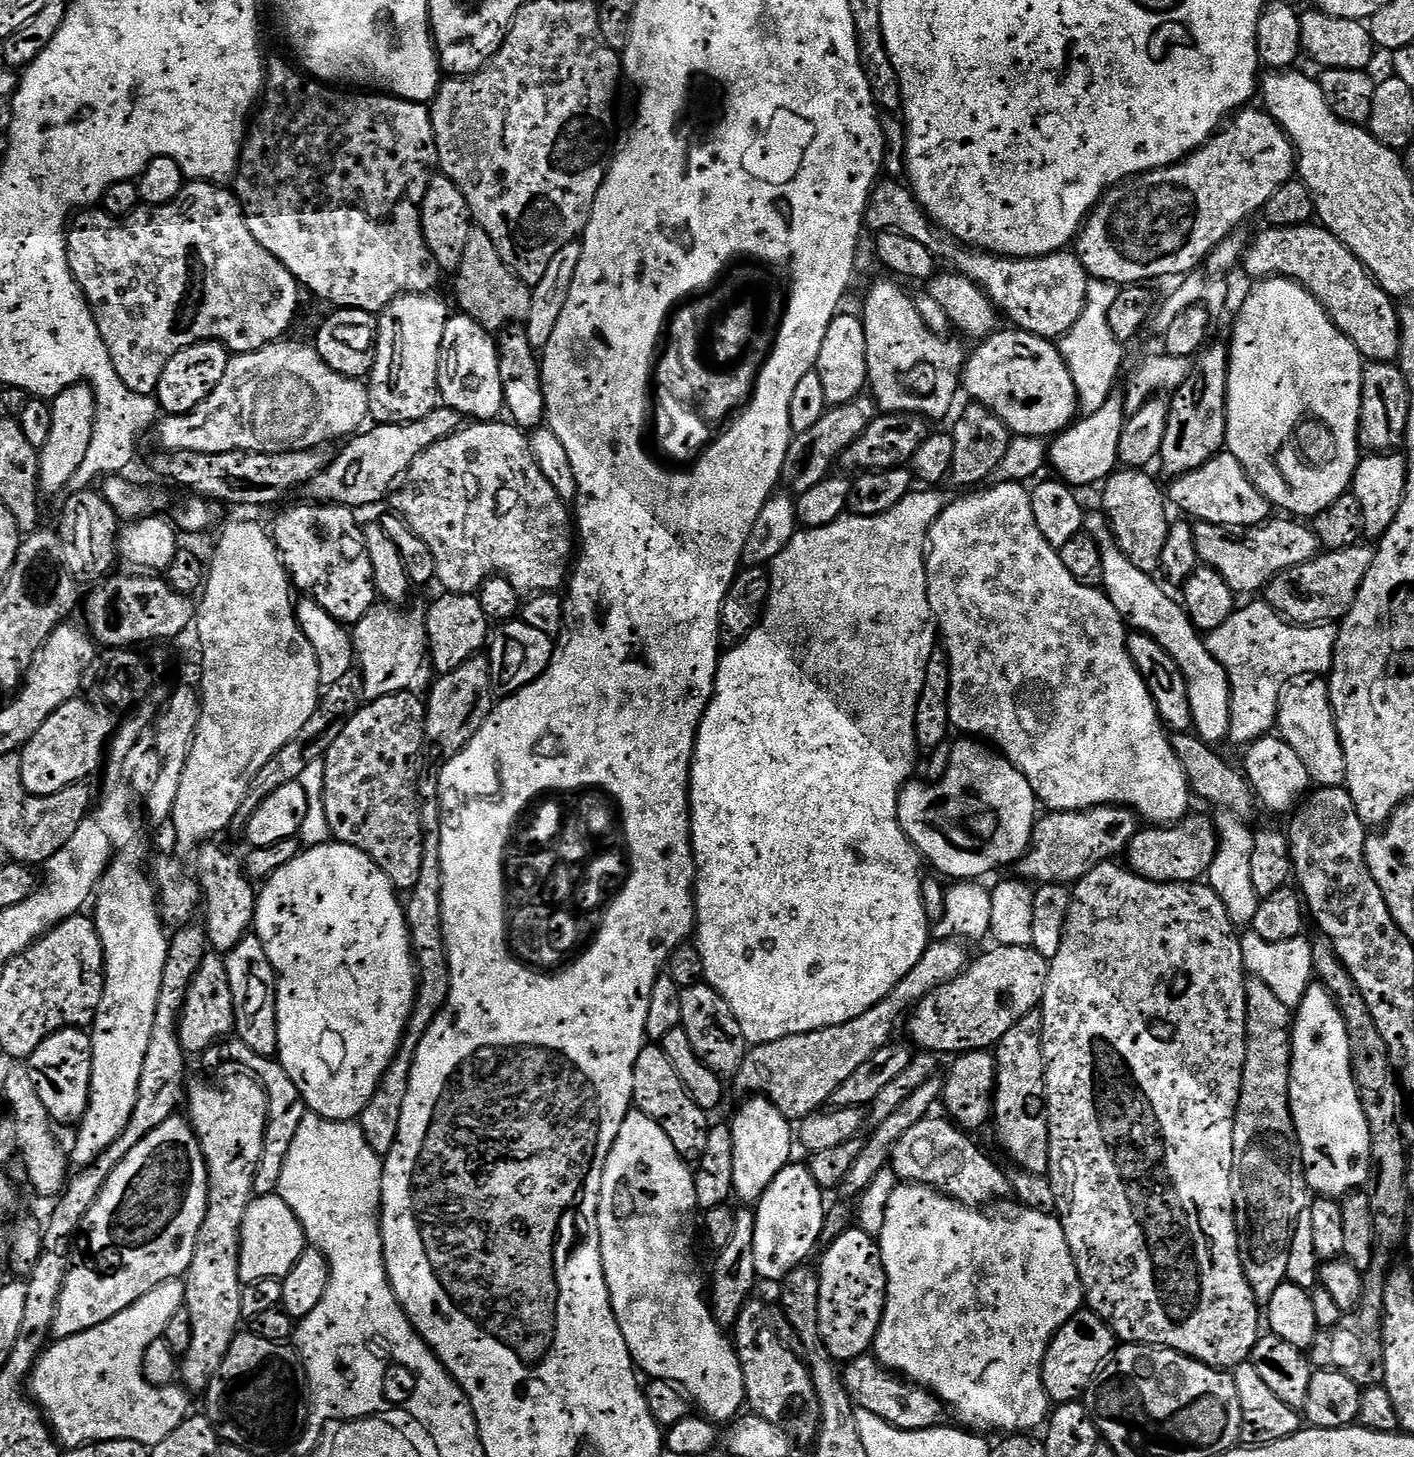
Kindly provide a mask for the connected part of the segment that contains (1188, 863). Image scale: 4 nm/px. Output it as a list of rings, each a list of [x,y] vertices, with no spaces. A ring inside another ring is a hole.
[[[1189,814],[1171,826],[1144,826],[1130,838],[1127,867],[1155,884],[1191,884],[1207,877],[1216,857],[1216,825],[1213,817]]]

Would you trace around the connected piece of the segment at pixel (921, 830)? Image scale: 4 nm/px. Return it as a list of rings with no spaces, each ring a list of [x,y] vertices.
[[[960,738],[952,744],[948,770],[936,788],[923,779],[913,778],[904,785],[898,798],[898,822],[906,838],[910,838],[927,863],[929,860],[937,868],[935,871],[941,877],[953,876],[951,879],[956,882],[972,882],[995,868],[1015,865],[1028,849],[1032,827],[1038,819],[1038,801],[1030,782],[1001,753],[988,752],[986,747],[975,739]]]

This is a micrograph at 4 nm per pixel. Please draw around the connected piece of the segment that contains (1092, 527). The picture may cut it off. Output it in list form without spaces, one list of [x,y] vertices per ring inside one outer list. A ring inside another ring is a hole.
[[[1089,515],[1086,528],[1100,545],[1102,554],[1102,591],[1108,600],[1116,607],[1116,613],[1129,625],[1132,624],[1137,633],[1156,640],[1174,658],[1179,666],[1184,681],[1188,684],[1192,728],[1195,735],[1206,743],[1216,746],[1219,740],[1228,740],[1230,726],[1230,706],[1232,705],[1232,687],[1228,681],[1224,667],[1219,664],[1208,650],[1207,643],[1198,635],[1197,628],[1192,625],[1192,619],[1179,603],[1176,604],[1152,581],[1153,577],[1147,572],[1138,570],[1122,554],[1116,541],[1112,539],[1112,531],[1103,515]]]

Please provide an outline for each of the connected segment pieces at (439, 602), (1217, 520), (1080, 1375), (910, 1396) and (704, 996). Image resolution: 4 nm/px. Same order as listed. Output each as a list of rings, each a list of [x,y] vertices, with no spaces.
[[[440,594],[429,606],[428,617],[422,620],[422,628],[426,633],[430,664],[432,660],[437,668],[435,671],[440,674],[453,672],[465,661],[471,660],[490,640],[490,621],[486,614],[482,614],[482,602],[476,594]]]
[[[1221,450],[1201,468],[1195,468],[1193,472],[1187,472],[1184,476],[1175,477],[1171,484],[1172,489],[1169,487],[1166,492],[1167,499],[1173,505],[1176,503],[1185,512],[1181,513],[1193,521],[1254,528],[1269,519],[1268,499],[1254,486],[1238,458],[1234,458],[1234,454],[1227,450]]]
[[[1091,1310],[1074,1313],[1070,1322],[1054,1334],[1050,1346],[1046,1350],[1042,1380],[1046,1386],[1046,1394],[1053,1405],[1074,1404],[1087,1393],[1092,1379],[1099,1374],[1101,1368],[1112,1358],[1118,1347],[1112,1328],[1100,1315]]]
[[[865,1354],[847,1361],[843,1365],[842,1375],[846,1390],[857,1408],[870,1410],[870,1414],[878,1414],[882,1422],[890,1422],[890,1426],[898,1430],[917,1432],[927,1428],[939,1428],[949,1423],[949,1409],[929,1388],[911,1383],[899,1372],[885,1368],[875,1355]]]
[[[701,982],[681,991],[682,998],[682,1018],[680,1027],[686,1030],[686,1035],[690,1038],[690,1046],[694,1046],[694,1054],[714,1074],[721,1078],[735,1077],[736,1072],[742,1066],[749,1050],[746,1034],[742,1034],[742,1026],[738,1026],[738,1018],[734,1018],[734,1010],[730,1010],[730,1002],[718,994],[706,982]]]

